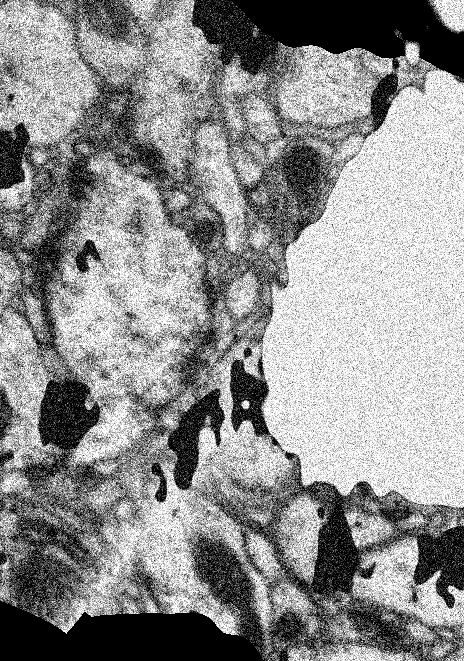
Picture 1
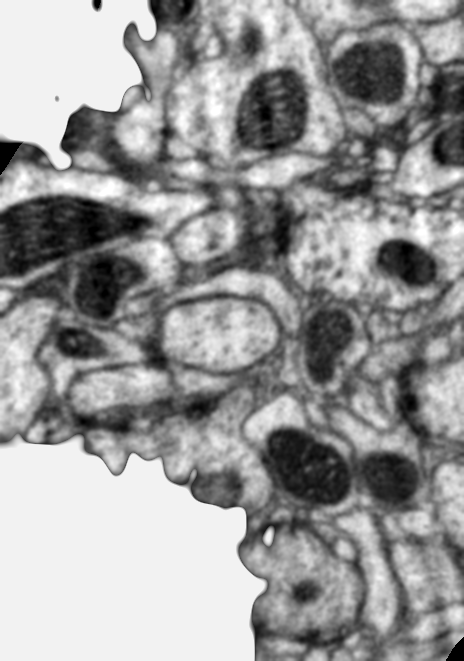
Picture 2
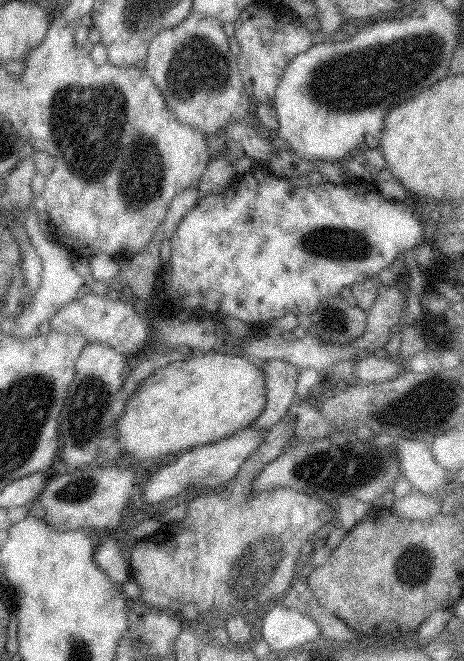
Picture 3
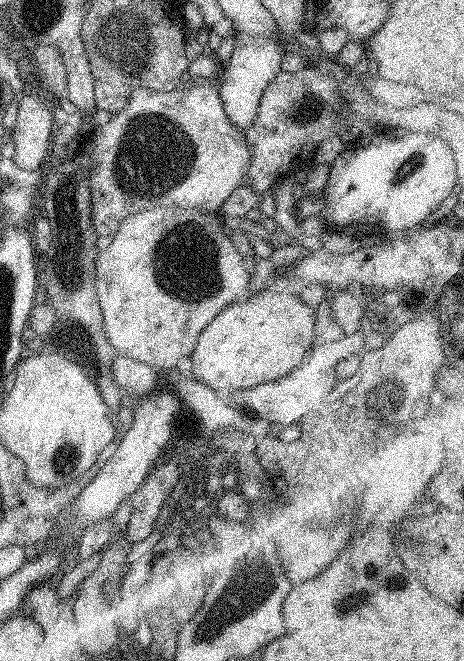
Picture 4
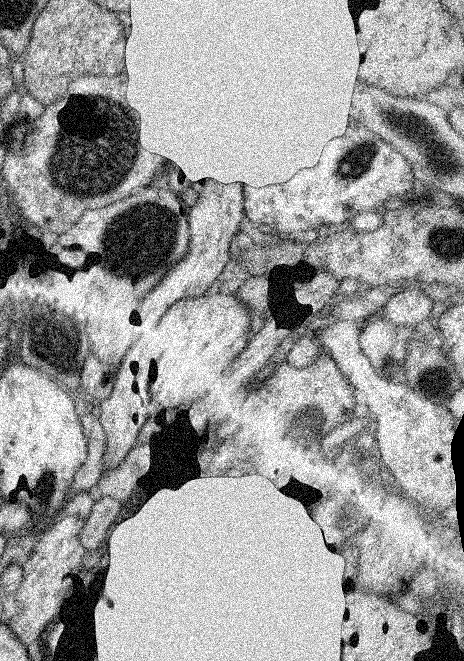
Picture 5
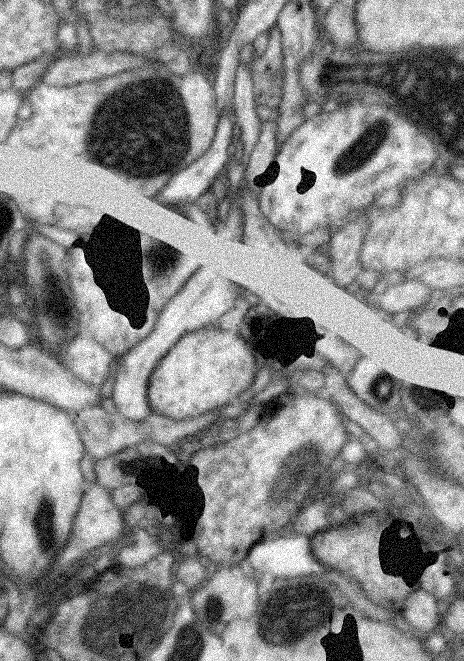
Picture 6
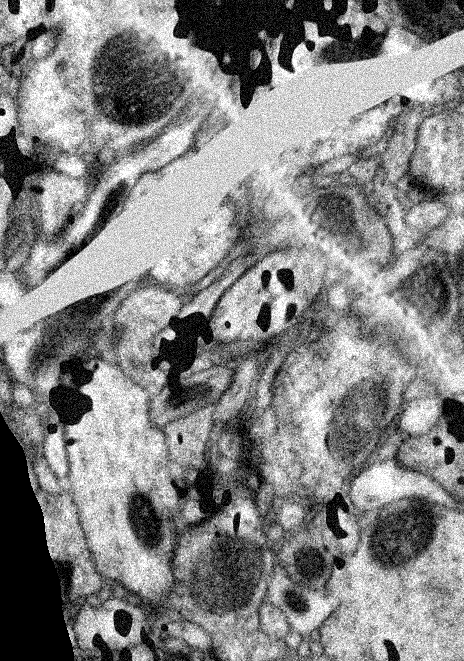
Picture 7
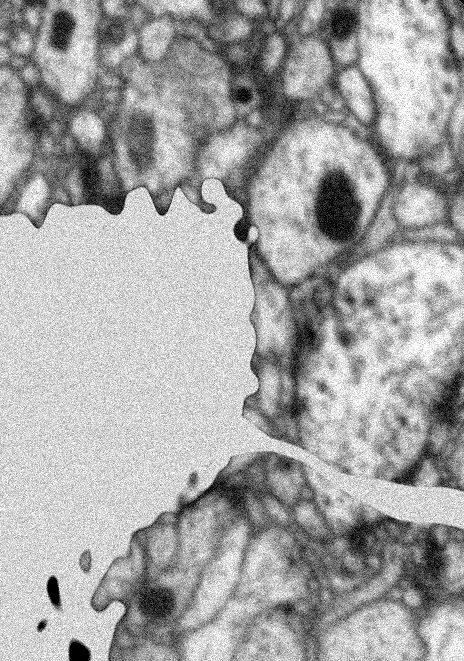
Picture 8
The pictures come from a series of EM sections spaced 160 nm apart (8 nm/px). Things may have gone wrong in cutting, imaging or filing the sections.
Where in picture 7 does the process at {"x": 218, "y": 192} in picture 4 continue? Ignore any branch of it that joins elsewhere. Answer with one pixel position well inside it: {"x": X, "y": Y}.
{"x": 123, "y": 79}

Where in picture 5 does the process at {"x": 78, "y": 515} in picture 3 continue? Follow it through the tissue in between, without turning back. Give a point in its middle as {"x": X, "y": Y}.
{"x": 119, "y": 483}

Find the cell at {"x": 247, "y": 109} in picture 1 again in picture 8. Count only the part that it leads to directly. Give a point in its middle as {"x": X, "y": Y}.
{"x": 162, "y": 540}

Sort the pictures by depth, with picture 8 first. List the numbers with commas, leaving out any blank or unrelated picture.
8, 1, 3, 2, 7, 6, 5, 4

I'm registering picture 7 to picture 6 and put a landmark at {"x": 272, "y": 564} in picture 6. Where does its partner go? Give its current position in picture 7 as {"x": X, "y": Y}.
{"x": 373, "y": 480}

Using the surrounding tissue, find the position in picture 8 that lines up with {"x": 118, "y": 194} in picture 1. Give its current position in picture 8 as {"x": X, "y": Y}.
{"x": 337, "y": 535}

